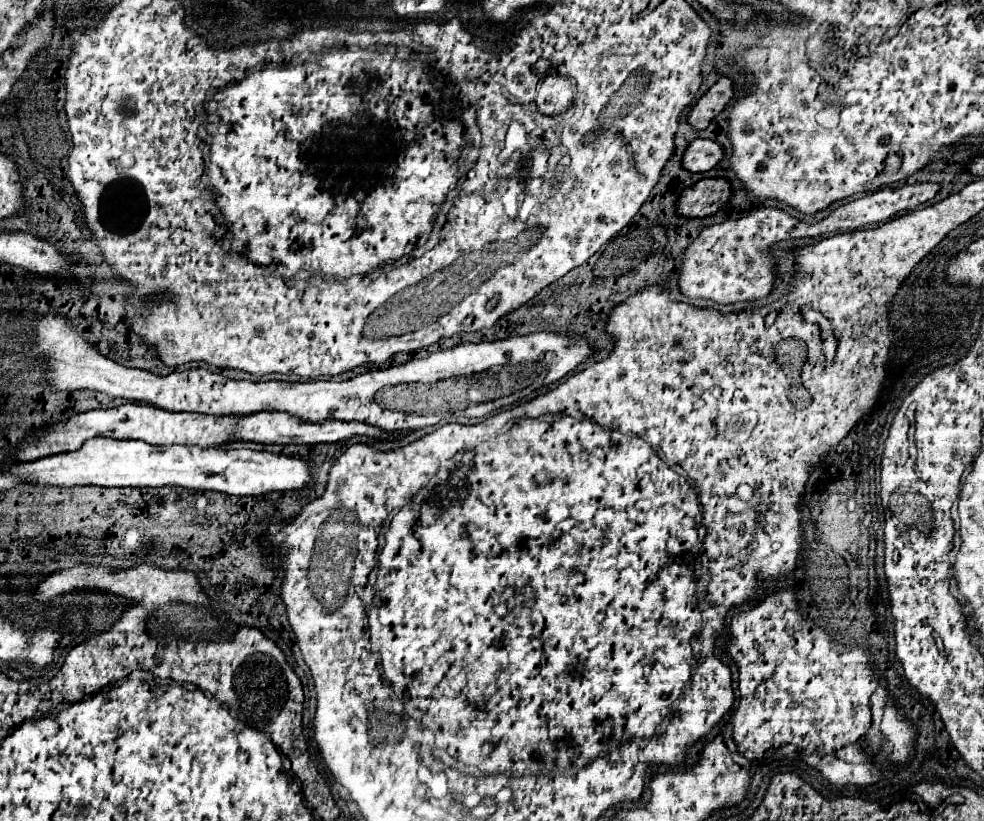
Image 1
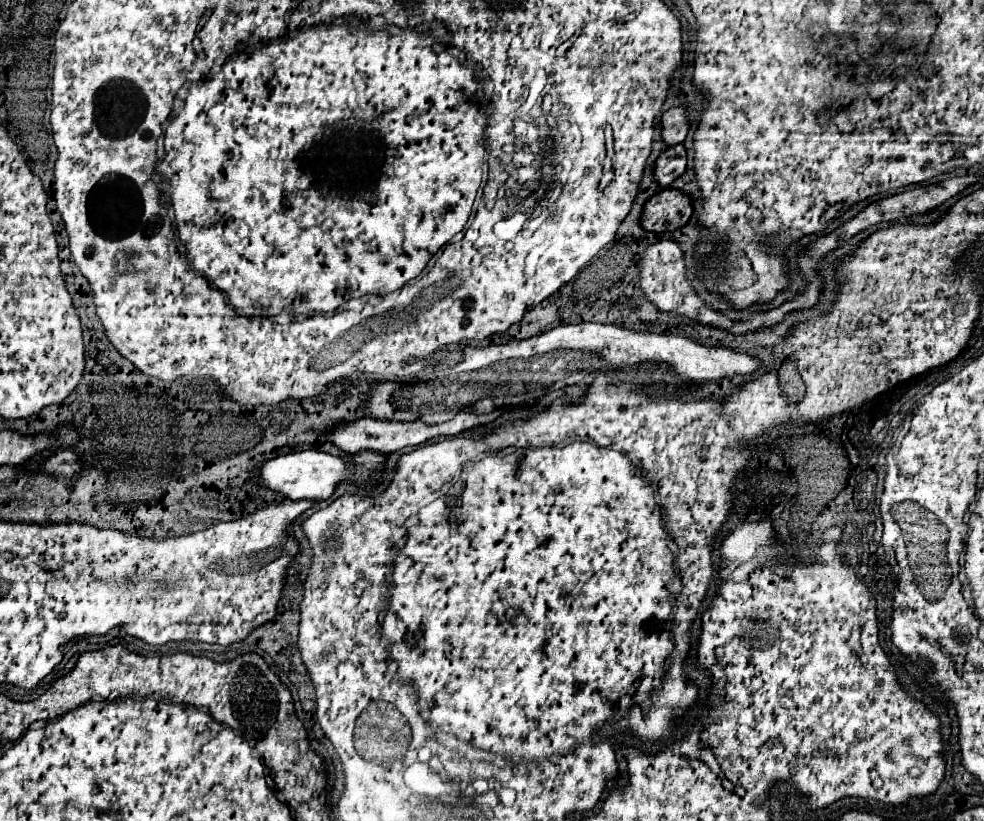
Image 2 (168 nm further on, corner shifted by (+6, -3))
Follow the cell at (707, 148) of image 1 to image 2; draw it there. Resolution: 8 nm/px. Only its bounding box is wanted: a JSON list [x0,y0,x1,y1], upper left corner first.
[654,144,686,188]

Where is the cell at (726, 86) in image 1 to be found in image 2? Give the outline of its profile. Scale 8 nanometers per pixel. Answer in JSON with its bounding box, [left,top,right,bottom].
[662,108,688,146]

